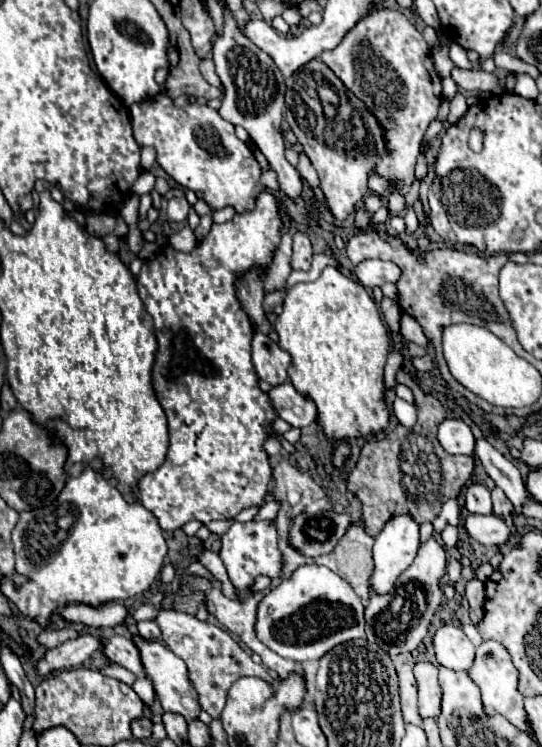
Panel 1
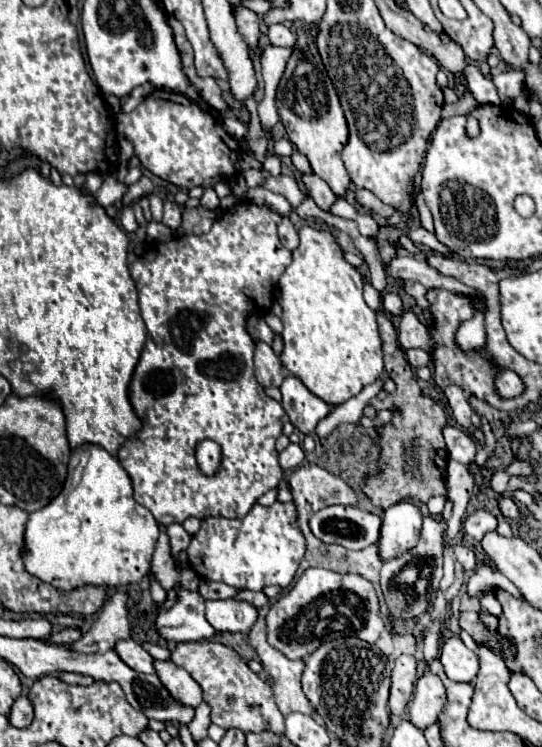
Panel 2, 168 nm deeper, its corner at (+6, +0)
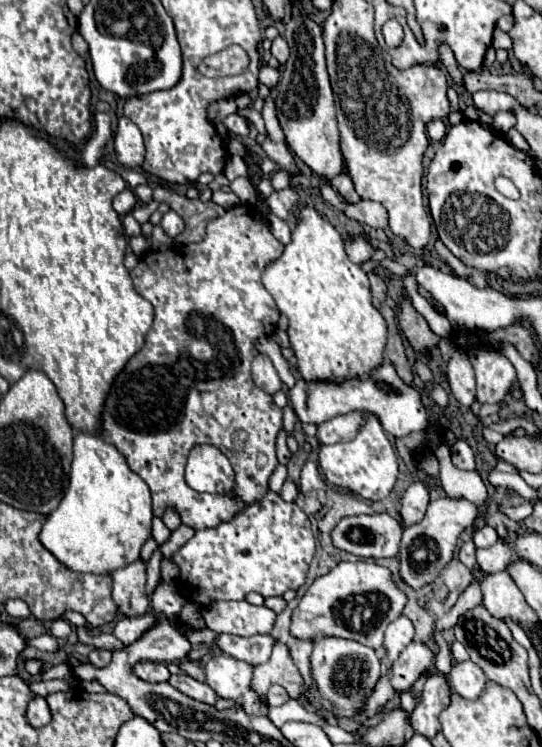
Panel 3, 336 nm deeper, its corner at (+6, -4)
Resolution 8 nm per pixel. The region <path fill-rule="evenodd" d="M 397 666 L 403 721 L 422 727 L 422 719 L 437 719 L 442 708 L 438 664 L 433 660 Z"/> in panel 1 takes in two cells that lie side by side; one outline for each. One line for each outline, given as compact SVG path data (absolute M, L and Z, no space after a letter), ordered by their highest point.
M433 660L413 662L418 685L418 711L422 719L437 719L442 708L442 691L438 681L438 664Z
M413 664L397 666L398 682L400 686L400 708L403 721L422 727L422 718L418 711L418 685L415 679Z

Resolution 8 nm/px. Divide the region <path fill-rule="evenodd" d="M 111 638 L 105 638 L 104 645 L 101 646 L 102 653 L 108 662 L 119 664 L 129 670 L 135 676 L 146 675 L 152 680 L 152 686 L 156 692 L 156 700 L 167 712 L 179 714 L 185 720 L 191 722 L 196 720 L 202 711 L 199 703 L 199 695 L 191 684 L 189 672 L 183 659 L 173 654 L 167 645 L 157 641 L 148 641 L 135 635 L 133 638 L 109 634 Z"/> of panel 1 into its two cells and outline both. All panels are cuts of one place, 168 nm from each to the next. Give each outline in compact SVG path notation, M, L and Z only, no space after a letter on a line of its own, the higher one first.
M109 634L111 638L105 638L101 646L102 653L108 662L119 664L129 670L135 676L144 675L144 667L140 658L140 650L132 638Z
M137 635L132 639L140 650L144 675L152 680L152 686L156 692L156 700L161 703L165 711L183 716L187 723L198 719L202 711L199 703L199 695L193 684L191 684L189 672L183 659L173 654L167 645L160 644L157 641L148 641Z

